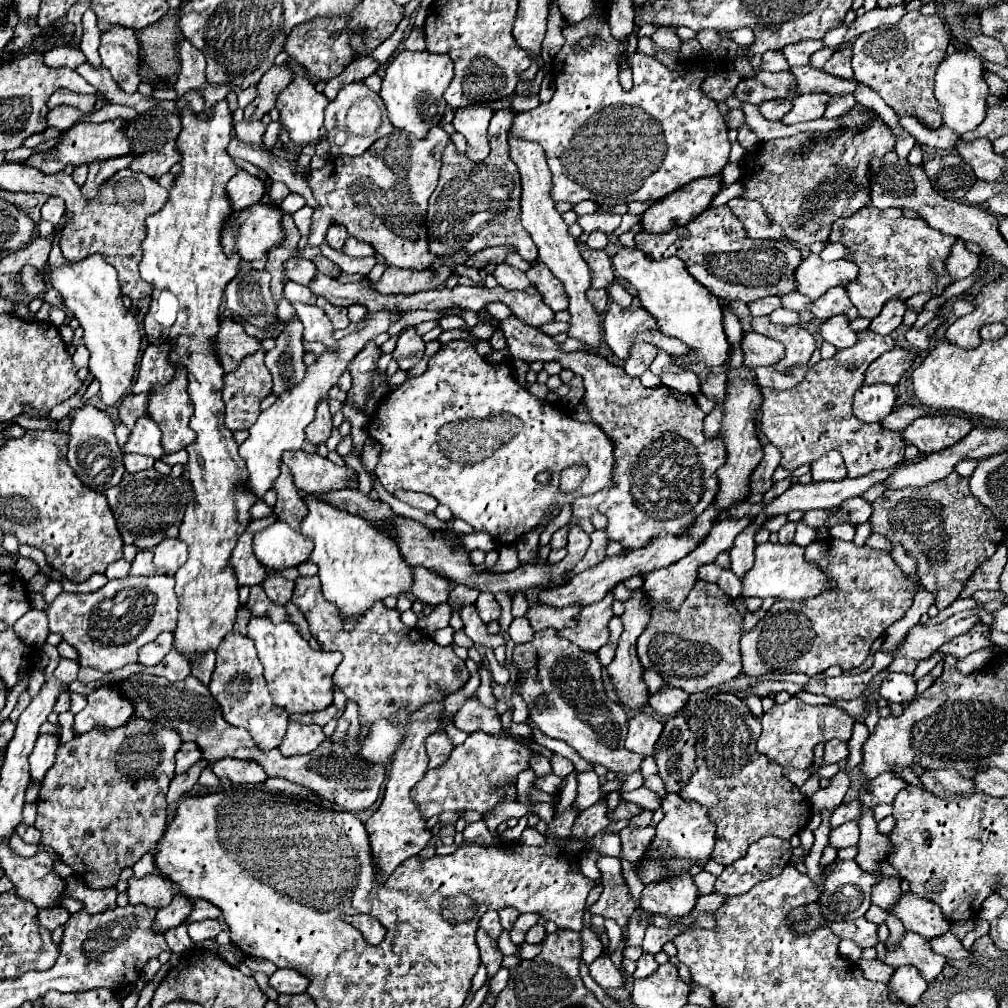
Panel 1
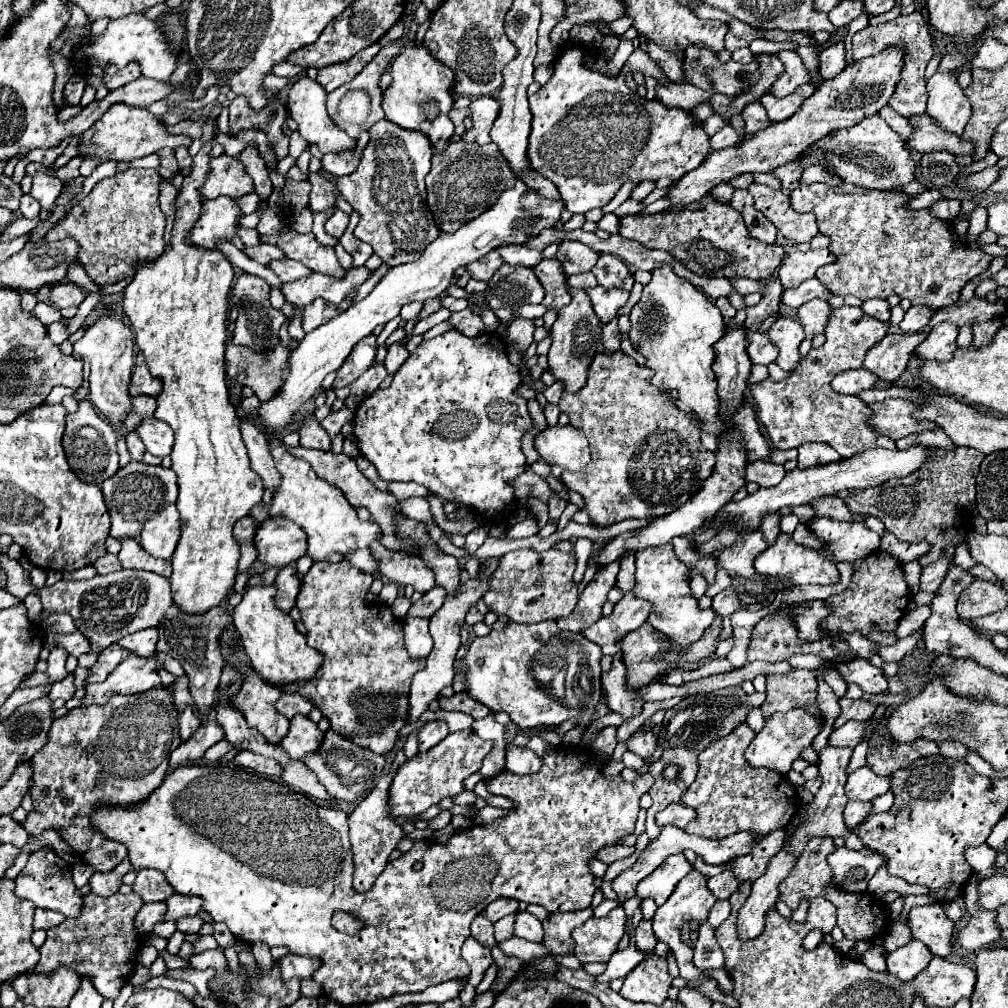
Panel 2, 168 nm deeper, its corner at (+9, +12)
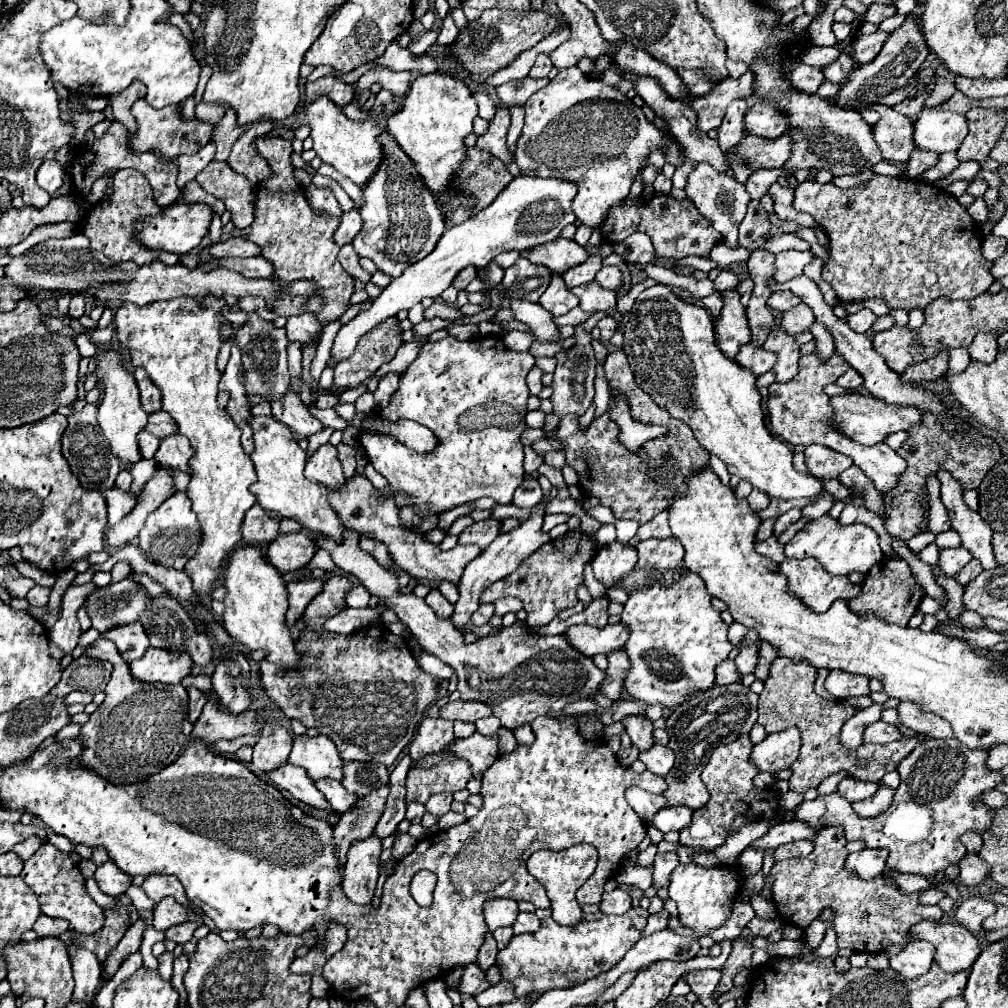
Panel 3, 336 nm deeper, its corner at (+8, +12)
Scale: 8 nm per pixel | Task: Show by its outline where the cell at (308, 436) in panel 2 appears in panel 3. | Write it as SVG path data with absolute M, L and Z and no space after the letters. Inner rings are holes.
M332 444L320 446L308 460L306 460L306 478L320 482L328 488L338 488L346 482L342 474L342 464L338 460L338 450Z

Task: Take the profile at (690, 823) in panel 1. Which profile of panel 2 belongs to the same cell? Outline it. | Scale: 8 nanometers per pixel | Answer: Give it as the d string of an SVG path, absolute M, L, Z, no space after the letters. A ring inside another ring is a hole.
M669 804L663 812L657 814L657 824L685 828L693 818L695 818L695 810L683 806L683 804Z

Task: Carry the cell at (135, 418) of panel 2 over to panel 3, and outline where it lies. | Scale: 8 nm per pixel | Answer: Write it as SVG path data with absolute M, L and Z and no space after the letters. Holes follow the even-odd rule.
M160 410L160 412L152 412L152 416L148 416L148 424L144 426L146 432L158 436L158 438L164 438L164 436L170 436L170 434L176 434L178 426L176 422L170 418L168 412Z

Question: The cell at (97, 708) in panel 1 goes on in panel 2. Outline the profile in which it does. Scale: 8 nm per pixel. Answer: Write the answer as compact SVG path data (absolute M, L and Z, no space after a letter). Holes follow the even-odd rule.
M131 654L125 658L105 682L99 684L89 684L87 686L87 696L83 698L85 704L103 704L109 696L113 694L137 694L137 692L147 692L149 688L155 688L161 684L159 670L163 664L155 658L143 658L137 654Z

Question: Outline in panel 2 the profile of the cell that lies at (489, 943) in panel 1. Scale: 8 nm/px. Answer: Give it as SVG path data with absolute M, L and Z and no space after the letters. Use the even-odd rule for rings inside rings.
M467 938L465 944L463 944L463 958L465 958L465 962L467 962L469 968L471 968L471 974L469 974L469 978L467 978L469 984L477 986L477 984L483 980L487 968L493 964L491 950L483 948L483 946L481 946L479 942L475 942L473 938Z

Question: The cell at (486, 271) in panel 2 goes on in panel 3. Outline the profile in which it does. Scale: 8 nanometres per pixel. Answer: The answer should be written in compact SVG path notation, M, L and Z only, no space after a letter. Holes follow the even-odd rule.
M468 266L468 268L464 268L458 276L456 276L456 280L454 280L454 286L458 288L458 290L464 290L474 278L478 278L478 268L472 268L472 266Z

